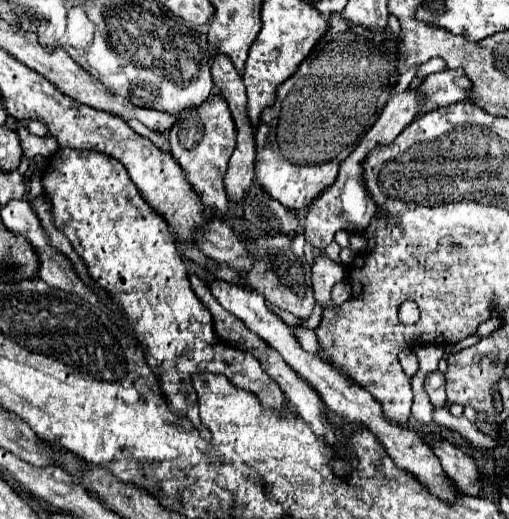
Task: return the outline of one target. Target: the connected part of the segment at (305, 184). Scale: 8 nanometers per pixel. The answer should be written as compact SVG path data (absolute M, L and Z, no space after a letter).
M345 30L345 32L339 32L339 34L327 32L327 34L315 44L315 48L311 50L311 54L299 64L297 72L295 72L291 78L287 78L287 80L277 88L275 104L269 106L269 108L265 108L263 114L261 114L261 122L259 122L257 132L255 132L255 148L257 148L255 180L261 184L261 188L265 188L265 192L267 192L269 196L273 196L273 198L279 200L281 204L285 204L289 210L303 210L303 208L307 208L309 202L313 202L313 200L323 192L323 188L327 188L329 184L335 182L339 164L353 152L353 146L357 146L357 138L361 140L363 132L369 130L369 126L377 120L377 116L379 116L381 110L385 108L389 96L393 94L393 88L395 88L397 78L399 78L399 74L397 74L397 64L399 64L399 54L403 52L403 40L401 40L401 38L395 38L391 30L383 30L383 32L379 32L379 34L371 34L371 32L367 32L367 34L373 36L373 38L365 38L365 36L361 36L361 32L355 34L355 32L351 32L351 30Z

